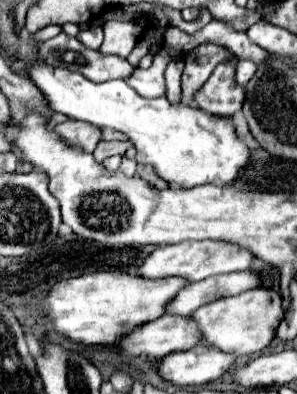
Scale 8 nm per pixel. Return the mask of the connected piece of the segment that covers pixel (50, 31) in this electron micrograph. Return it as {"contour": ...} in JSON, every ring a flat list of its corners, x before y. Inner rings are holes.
{"contour":[[46,26,46,28,42,28,40,32,32,34,30,38,32,38,32,40,40,40,40,42,44,42,44,40,54,38,54,36,56,36,56,34,60,34,60,32,62,32,62,28,60,28,60,26]]}

